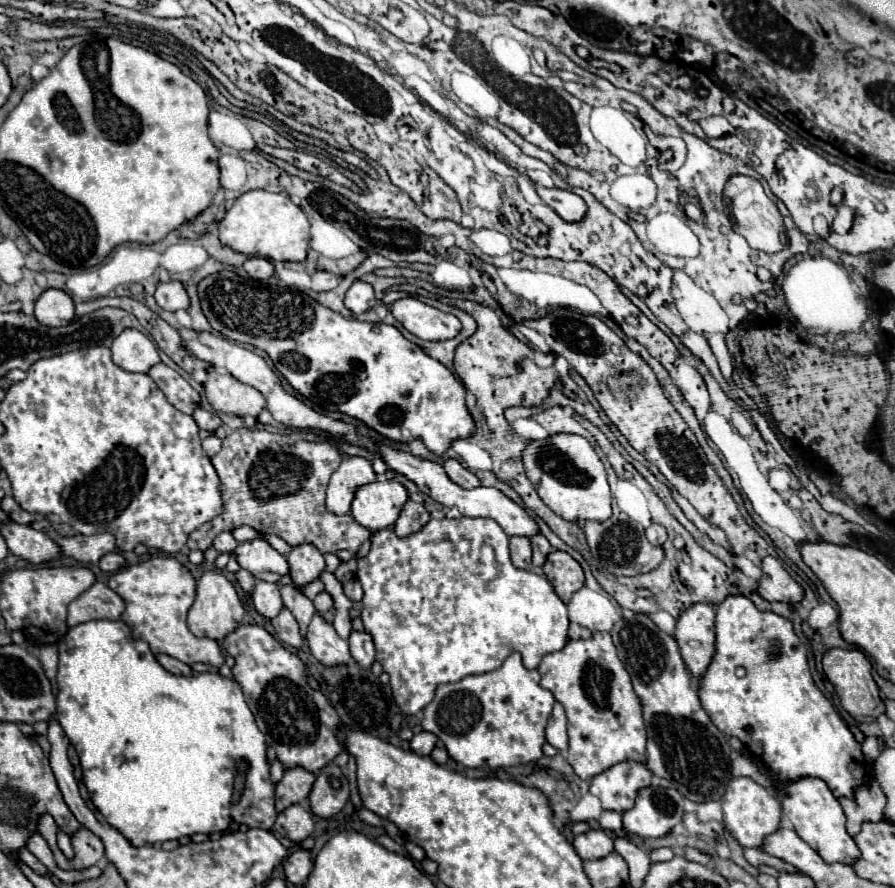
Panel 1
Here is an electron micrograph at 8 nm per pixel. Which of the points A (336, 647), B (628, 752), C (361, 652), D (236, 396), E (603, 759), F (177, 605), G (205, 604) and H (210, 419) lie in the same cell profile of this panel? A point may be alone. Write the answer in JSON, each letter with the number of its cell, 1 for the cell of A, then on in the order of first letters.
{"A":1,"B":2,"C":3,"D":4,"E":2,"F":5,"G":6,"H":7}

